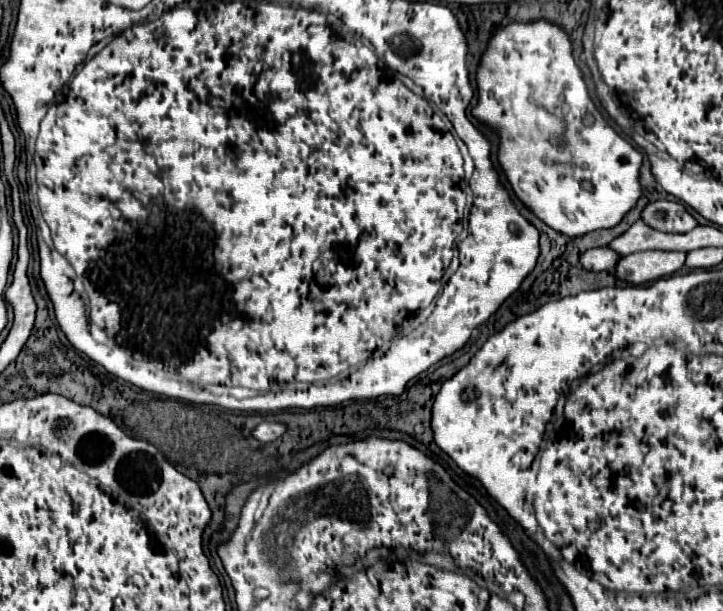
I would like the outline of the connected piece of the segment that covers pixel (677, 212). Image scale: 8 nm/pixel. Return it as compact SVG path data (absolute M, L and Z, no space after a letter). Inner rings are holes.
M670 200L650 202L642 212L642 220L662 232L690 232L698 226L698 220L686 210L684 204Z

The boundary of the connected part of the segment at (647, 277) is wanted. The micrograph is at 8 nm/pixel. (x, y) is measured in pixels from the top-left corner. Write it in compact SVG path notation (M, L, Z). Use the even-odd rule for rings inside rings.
M638 252L628 254L618 262L616 274L620 280L628 280L632 284L646 284L678 272L684 268L684 262L684 252Z

